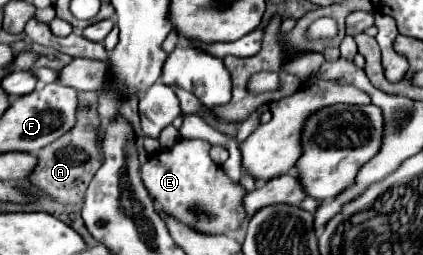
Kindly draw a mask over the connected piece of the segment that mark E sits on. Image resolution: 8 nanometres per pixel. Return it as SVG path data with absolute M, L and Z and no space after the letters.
M180 139L174 147L158 151L140 167L142 181L156 207L164 215L174 217L190 229L198 229L198 233L208 235L240 231L246 221L246 213L242 207L246 189L240 183L232 181L224 173L224 169L210 159L208 149L208 141Z

